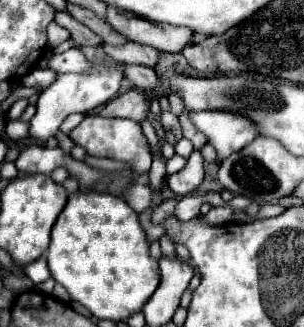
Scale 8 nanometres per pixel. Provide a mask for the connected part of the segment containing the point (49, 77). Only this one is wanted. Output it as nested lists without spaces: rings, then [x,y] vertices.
[[[35,69],[31,71],[25,79],[23,79],[23,85],[25,87],[39,87],[39,89],[45,89],[49,87],[53,81],[55,81],[57,73],[51,71],[51,69]]]

